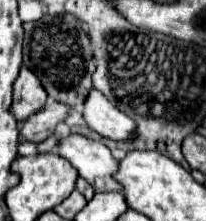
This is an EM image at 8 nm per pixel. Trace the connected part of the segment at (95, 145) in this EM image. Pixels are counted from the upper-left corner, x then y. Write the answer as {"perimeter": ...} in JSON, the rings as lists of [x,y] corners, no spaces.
{"perimeter":[[[69,133],[59,139],[55,151],[65,157],[95,191],[123,191],[123,187],[113,179],[117,161],[107,145],[79,133]]]}

